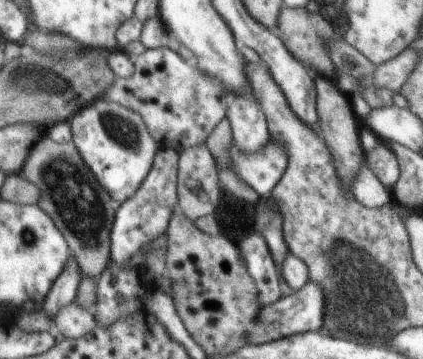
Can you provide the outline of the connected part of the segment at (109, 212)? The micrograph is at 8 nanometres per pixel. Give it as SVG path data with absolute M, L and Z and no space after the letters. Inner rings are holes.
M50 135L45 137L35 145L22 174L43 189L44 196L38 204L56 220L57 226L68 238L73 255L83 269L83 279L86 276L100 279L111 264L111 259L114 258L112 232L118 217L119 208L122 205L102 185L95 171L87 164L77 143L75 141L60 143L54 141L54 138L50 137Z

